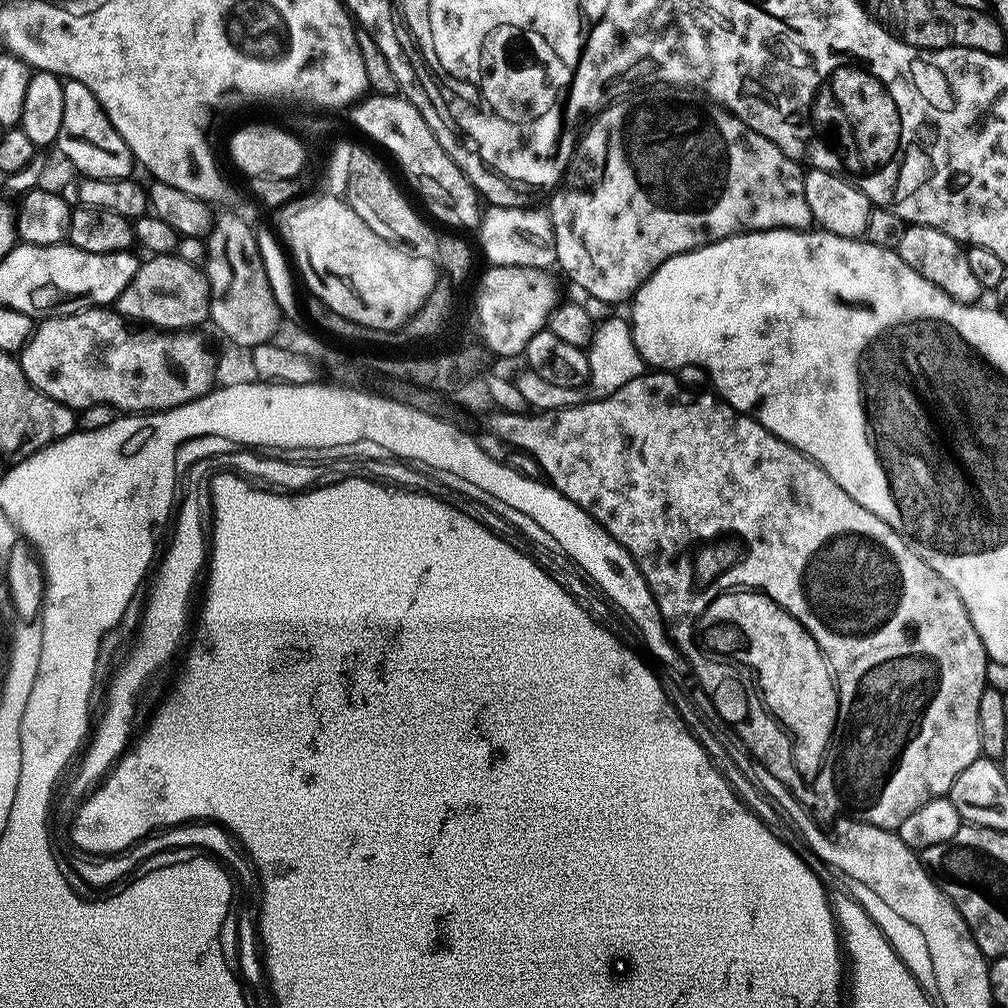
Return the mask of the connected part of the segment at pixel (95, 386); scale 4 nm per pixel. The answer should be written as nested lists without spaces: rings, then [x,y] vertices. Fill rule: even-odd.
[[[104,306],[41,319],[35,325],[32,339],[19,353],[20,369],[39,392],[45,392],[73,410],[95,404],[110,404],[124,414],[164,412],[167,408],[177,408],[212,391],[216,382],[215,357],[210,356],[201,338],[195,336],[195,331],[178,330],[159,334],[150,330],[135,332],[127,326],[132,327],[118,312]]]

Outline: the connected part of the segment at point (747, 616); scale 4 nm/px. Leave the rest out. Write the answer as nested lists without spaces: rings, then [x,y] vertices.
[[[738,594],[718,600],[710,614],[704,620],[704,626],[716,628],[714,640],[726,638],[728,642],[722,642],[722,646],[746,646],[748,648],[748,660],[754,664],[760,679],[757,680],[758,692],[768,712],[793,736],[795,744],[795,768],[800,774],[803,783],[815,783],[817,772],[820,769],[828,742],[833,734],[833,726],[837,718],[837,694],[835,681],[832,678],[831,669],[824,653],[814,642],[814,638],[788,611],[778,606],[773,599],[765,594],[764,597],[749,594]]]

